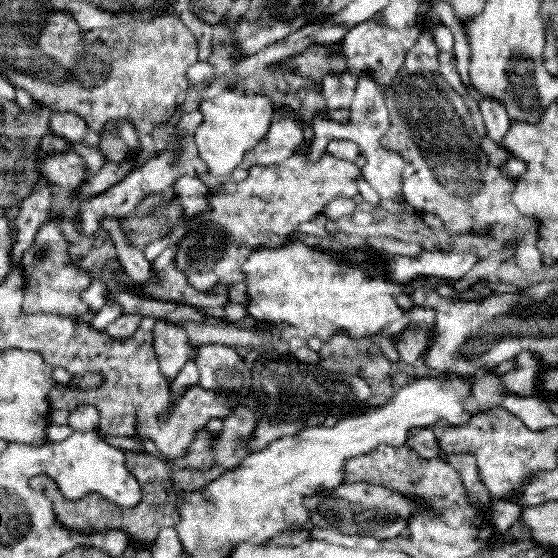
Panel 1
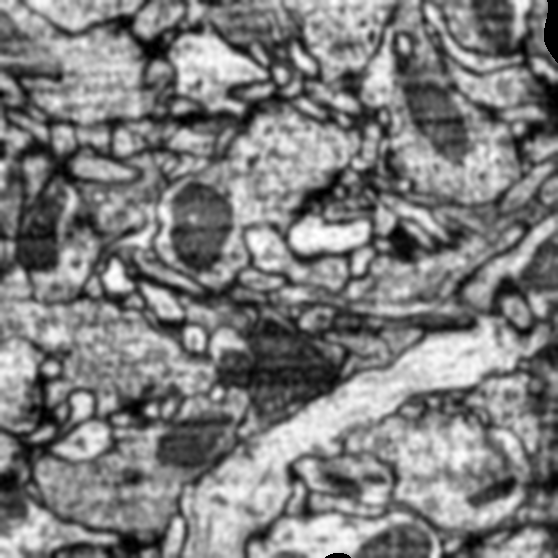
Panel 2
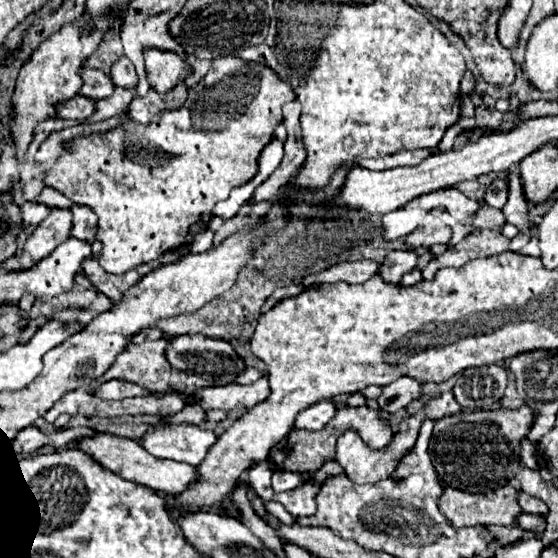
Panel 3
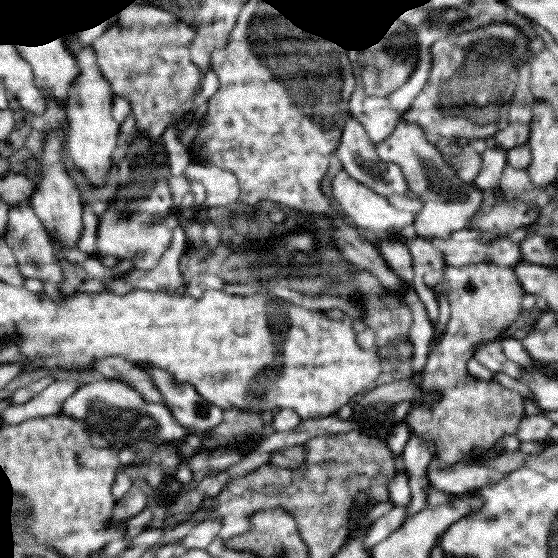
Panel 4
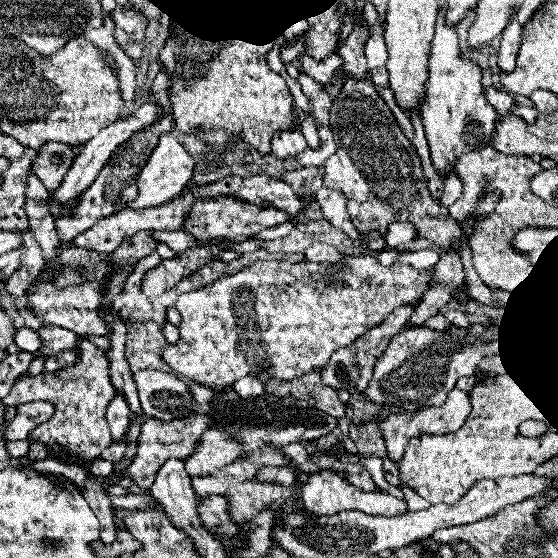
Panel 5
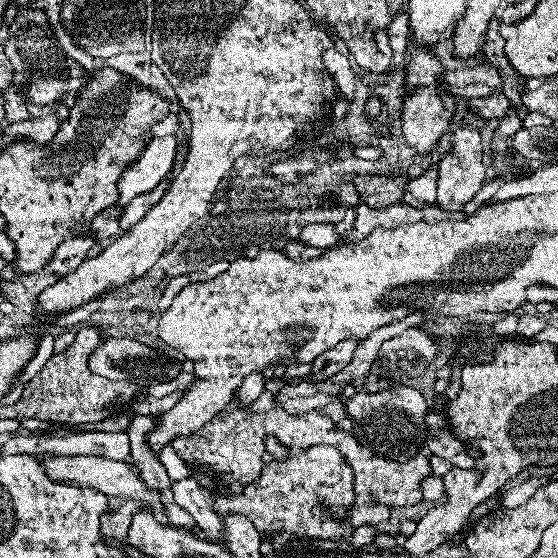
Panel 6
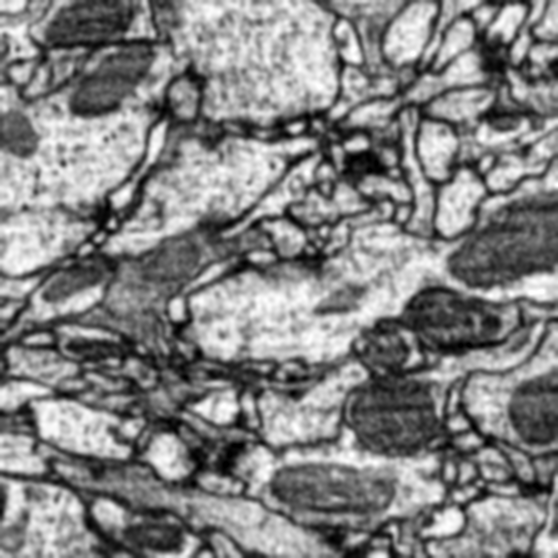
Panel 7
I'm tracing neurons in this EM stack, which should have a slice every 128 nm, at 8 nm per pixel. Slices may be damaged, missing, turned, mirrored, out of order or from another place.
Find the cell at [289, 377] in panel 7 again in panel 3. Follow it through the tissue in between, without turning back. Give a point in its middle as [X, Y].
[399, 395]

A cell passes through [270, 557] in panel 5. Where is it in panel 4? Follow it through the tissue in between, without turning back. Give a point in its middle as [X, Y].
[319, 496]

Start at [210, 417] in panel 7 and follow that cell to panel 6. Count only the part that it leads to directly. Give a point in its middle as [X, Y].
[254, 384]

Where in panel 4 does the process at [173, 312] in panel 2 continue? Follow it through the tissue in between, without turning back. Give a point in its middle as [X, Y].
[414, 453]

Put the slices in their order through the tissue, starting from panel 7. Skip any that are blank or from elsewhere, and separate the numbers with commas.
7, 3, 6, 4, 5, 1, 2

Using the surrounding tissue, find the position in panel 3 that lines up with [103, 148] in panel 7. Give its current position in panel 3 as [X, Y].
[214, 158]

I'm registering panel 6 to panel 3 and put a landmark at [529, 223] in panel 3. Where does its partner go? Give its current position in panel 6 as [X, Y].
[424, 194]

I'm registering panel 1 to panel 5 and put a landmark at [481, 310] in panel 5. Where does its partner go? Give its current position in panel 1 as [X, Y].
[532, 292]

